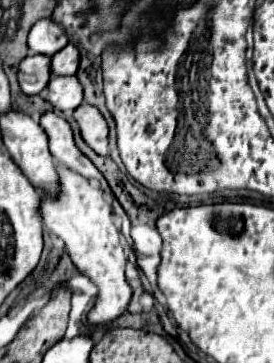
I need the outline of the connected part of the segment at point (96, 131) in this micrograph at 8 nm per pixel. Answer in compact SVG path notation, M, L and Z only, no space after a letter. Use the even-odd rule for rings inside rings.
M79 105L73 113L83 141L99 155L107 155L107 123L93 105Z

